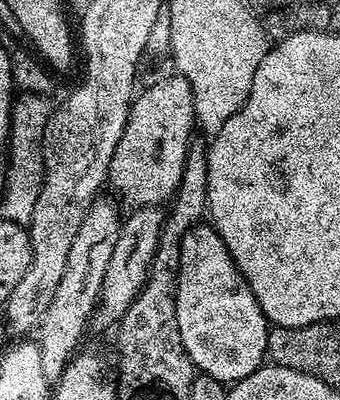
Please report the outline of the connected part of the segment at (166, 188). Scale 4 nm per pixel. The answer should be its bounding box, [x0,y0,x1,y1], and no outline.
[108,74,198,208]

